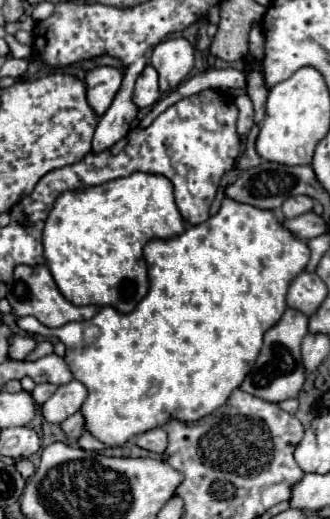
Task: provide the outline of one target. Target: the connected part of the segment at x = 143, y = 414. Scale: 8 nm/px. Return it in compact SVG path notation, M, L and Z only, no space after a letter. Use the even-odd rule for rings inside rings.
M227 197L217 215L173 239L149 241L143 253L149 265L151 289L133 313L123 315L113 307L103 307L93 319L67 323L59 329L45 327L33 316L17 319L23 331L59 337L65 343L65 363L89 391L81 407L85 429L107 447L121 447L149 429L167 425L171 419L193 423L217 411L255 365L263 335L281 319L287 307L285 295L291 279L309 261L307 245L283 229L273 211L255 211L255 207L231 203ZM89 325L97 325L101 331L93 343L83 341L83 331Z

